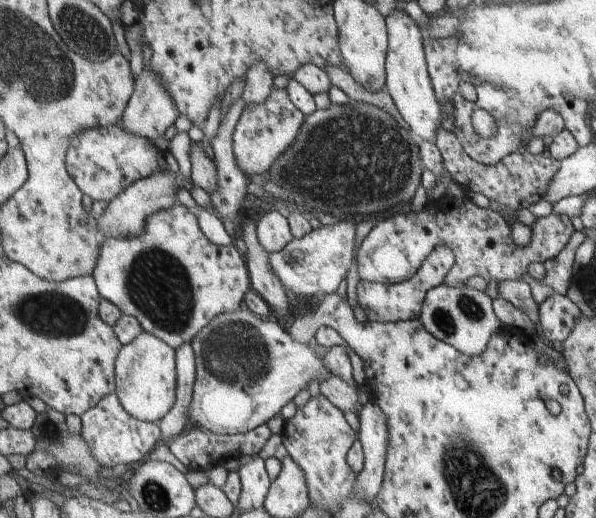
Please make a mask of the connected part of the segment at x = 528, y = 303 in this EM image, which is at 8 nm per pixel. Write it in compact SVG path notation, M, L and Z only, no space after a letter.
M504 280L498 285L498 295L525 312L535 324L542 320L539 313L540 304L534 301L532 289L526 281Z

